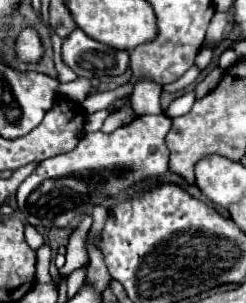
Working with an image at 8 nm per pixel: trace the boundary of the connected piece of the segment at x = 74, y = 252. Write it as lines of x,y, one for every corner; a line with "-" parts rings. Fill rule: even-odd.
86,215
70,235
68,247
66,247
66,251
68,251
66,253
66,265
60,269
62,279
68,277
74,267
86,267
88,265
90,257
88,257
88,251
86,251
82,239
86,239
86,231
91,228
92,222
91,215
-
72,263
74,263
74,267
72,267

